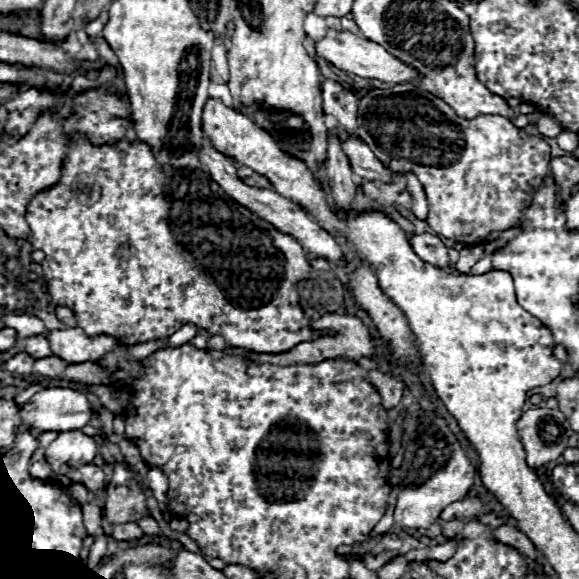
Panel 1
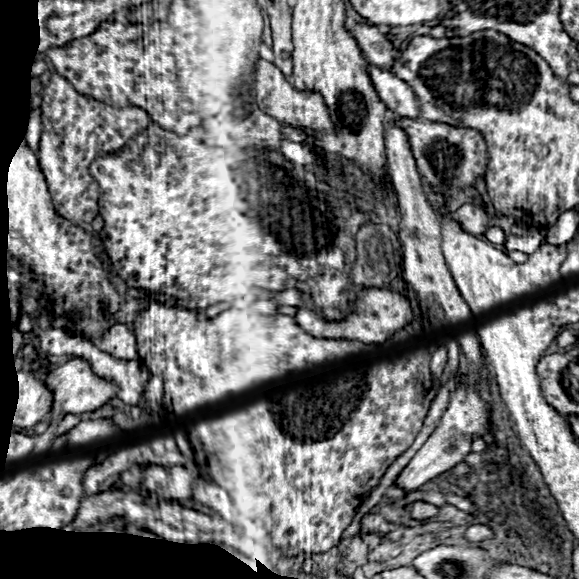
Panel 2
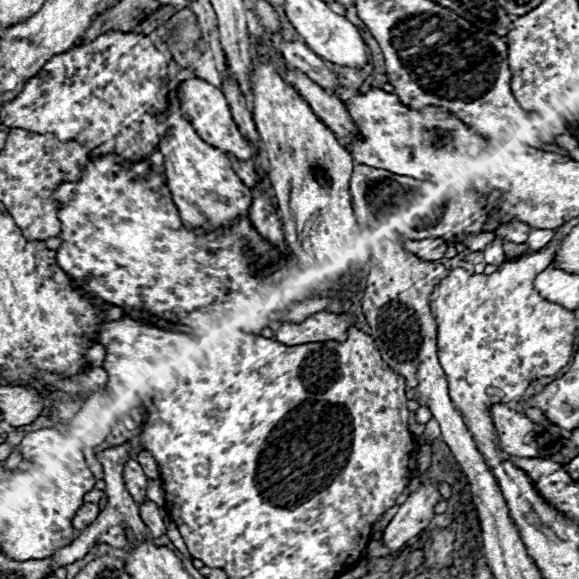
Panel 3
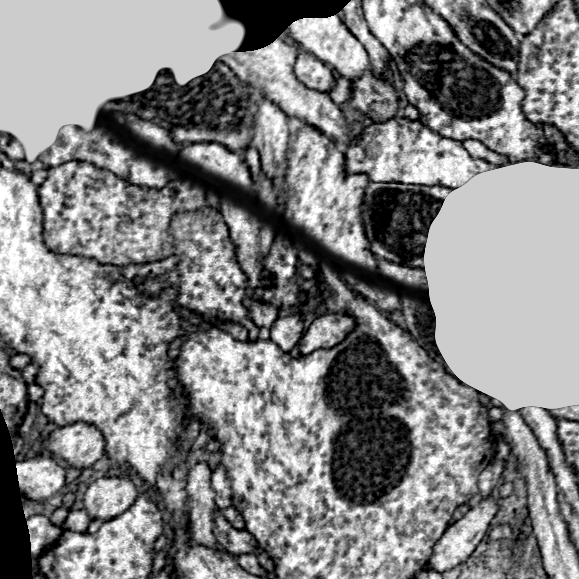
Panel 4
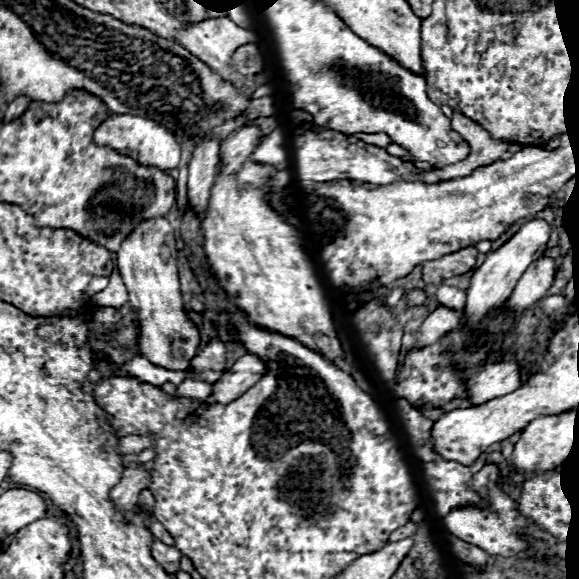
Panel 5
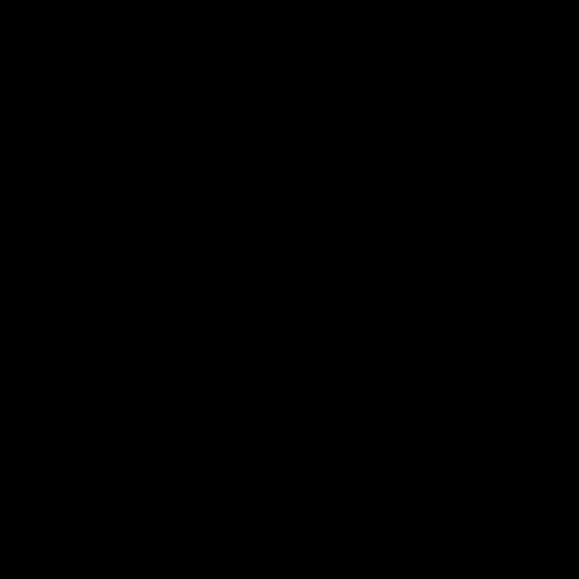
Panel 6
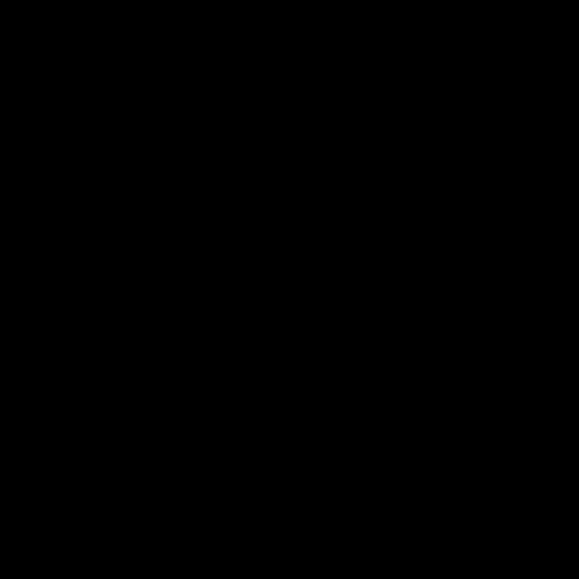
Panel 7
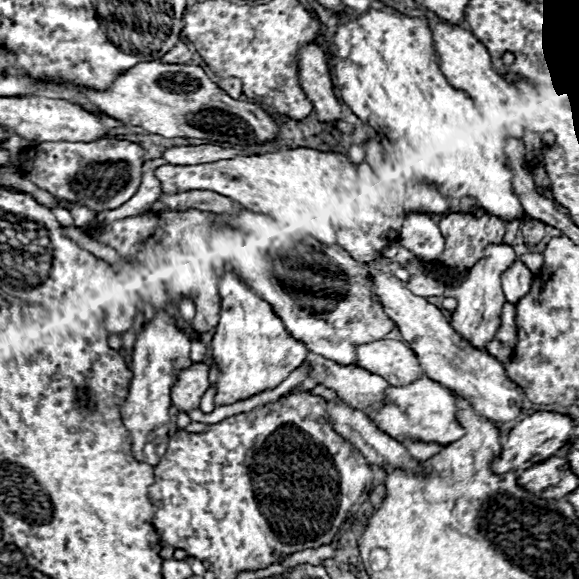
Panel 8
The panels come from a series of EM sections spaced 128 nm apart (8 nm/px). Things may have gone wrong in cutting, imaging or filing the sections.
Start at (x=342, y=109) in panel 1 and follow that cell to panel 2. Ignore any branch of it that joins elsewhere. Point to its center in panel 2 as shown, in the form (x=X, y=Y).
(x=374, y=44)

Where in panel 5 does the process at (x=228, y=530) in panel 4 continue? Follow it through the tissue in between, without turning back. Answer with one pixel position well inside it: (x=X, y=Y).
(x=166, y=555)

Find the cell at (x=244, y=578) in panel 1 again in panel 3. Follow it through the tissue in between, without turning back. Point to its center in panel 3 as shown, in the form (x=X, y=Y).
(x=218, y=578)

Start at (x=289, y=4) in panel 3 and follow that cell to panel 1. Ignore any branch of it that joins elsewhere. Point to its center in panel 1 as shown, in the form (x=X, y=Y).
(x=345, y=50)

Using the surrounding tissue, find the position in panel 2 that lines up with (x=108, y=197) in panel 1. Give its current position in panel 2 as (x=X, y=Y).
(x=172, y=168)

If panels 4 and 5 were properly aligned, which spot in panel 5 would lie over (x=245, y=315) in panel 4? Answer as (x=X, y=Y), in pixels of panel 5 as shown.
(x=154, y=358)

